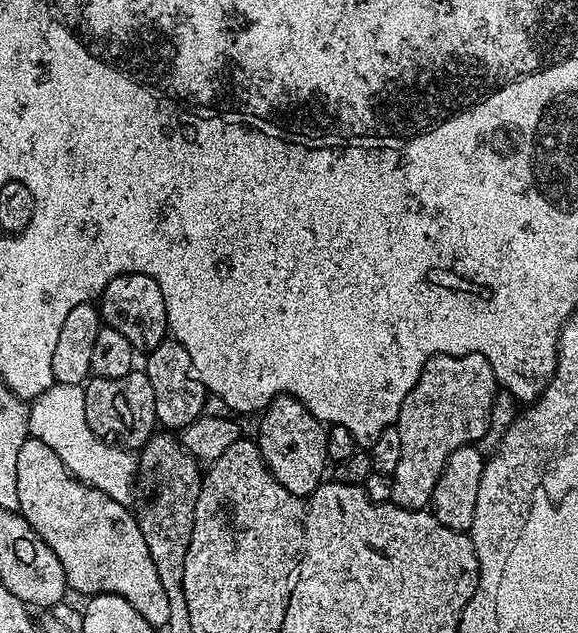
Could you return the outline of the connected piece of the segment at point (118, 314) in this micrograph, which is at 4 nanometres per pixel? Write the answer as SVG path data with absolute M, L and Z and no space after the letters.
M123 272L108 282L100 297L100 316L105 327L124 334L138 354L149 354L168 336L164 294L160 294L160 286L151 276L139 272Z

